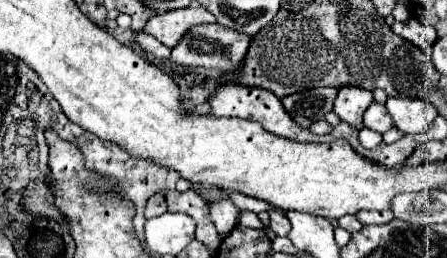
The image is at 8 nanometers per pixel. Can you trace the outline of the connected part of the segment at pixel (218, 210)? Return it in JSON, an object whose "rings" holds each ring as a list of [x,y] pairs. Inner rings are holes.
{"rings":[[[219,189],[221,191],[221,197],[209,205],[211,209],[211,219],[217,227],[217,233],[221,237],[225,237],[235,225],[237,225],[237,215],[239,215],[239,209],[231,203],[231,199],[227,197],[229,191],[227,189]]]}

